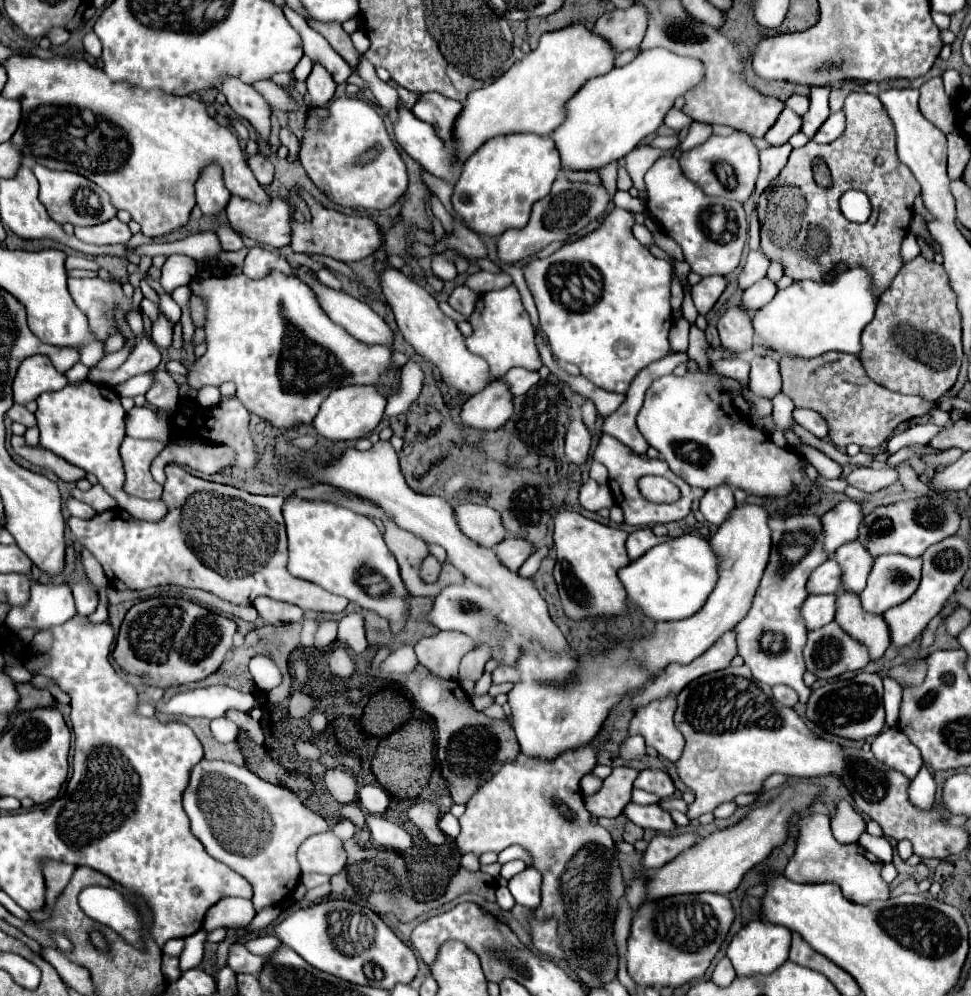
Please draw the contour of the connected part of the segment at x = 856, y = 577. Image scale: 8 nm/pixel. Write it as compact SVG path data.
M859 540L847 542L835 552L835 560L843 568L843 586L839 588L837 594L845 590L861 594L865 590L867 576L873 566L873 558L871 554L867 554L867 548Z

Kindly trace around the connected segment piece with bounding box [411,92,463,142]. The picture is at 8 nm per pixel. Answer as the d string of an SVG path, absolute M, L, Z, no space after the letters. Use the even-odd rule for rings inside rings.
M427 92L419 98L419 102L413 106L413 114L423 120L429 122L437 128L439 136L443 140L453 140L453 128L455 128L455 118L461 114L463 104L457 100L449 100L437 92Z

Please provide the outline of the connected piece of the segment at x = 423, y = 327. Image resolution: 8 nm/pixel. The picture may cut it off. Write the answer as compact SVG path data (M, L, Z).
M387 268L379 276L379 286L387 298L387 304L391 306L391 310L395 314L397 326L399 326L401 334L405 336L405 340L425 360L429 360L431 364L435 364L441 370L441 376L449 386L453 386L455 390L459 390L463 394L475 394L491 382L487 362L467 350L465 338L459 332L457 324L439 310L437 300L423 286L409 280L401 270L395 270L395 268Z

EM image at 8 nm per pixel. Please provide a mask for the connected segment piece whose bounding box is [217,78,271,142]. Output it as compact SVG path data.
M237 78L225 80L219 88L227 96L229 106L245 120L253 124L253 128L259 132L261 140L269 142L271 134L271 106L265 102L265 98L249 84L237 82Z

